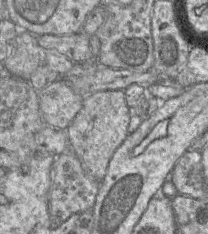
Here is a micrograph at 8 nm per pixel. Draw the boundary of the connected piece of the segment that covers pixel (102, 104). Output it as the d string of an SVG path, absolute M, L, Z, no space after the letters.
M123 90L98 91L84 97L82 108L67 127L70 150L97 181L103 180L110 159L127 137L130 119Z

